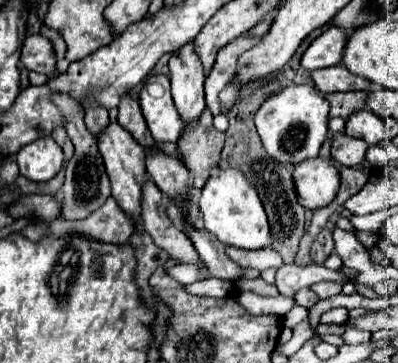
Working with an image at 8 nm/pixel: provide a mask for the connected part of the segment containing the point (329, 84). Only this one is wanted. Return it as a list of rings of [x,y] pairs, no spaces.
[[[345,64],[313,70],[311,76],[315,80],[315,86],[323,94],[329,94],[329,92],[347,92],[347,90],[367,90],[371,86],[369,80],[349,72],[345,68]]]

